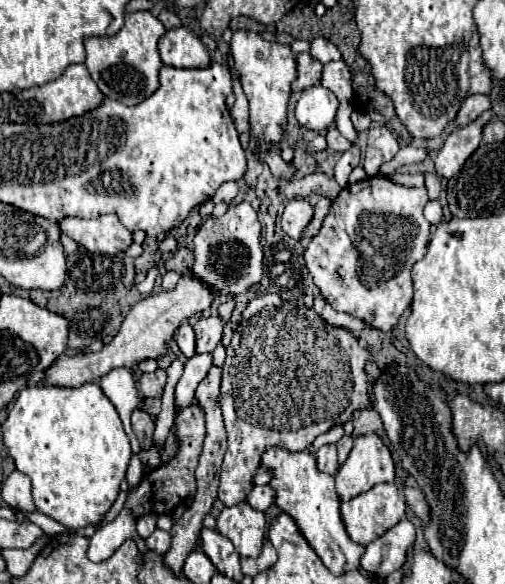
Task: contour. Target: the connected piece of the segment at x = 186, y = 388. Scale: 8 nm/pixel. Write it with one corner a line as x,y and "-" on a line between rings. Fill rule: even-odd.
210,353
208,355
194,355
186,363
184,373
176,385
176,405
180,409
186,409
194,403
194,391
210,367
212,367
212,355

